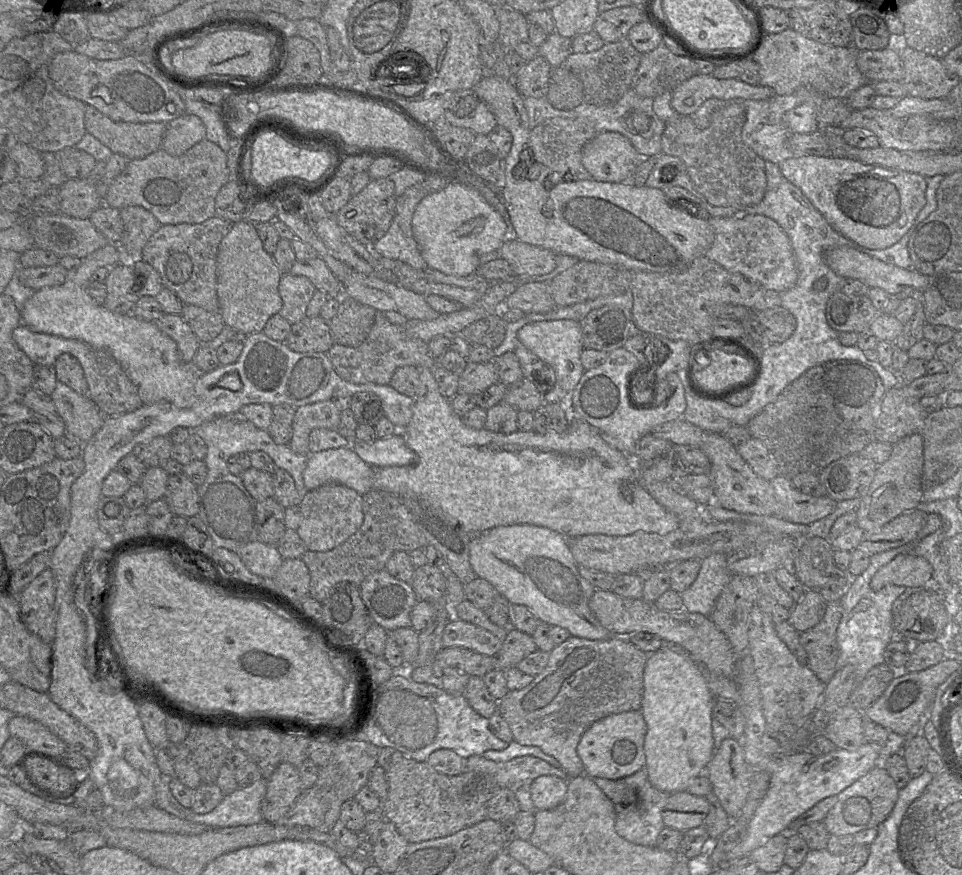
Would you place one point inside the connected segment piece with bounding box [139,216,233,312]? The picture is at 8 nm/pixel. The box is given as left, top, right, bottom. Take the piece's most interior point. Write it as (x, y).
(185, 255)

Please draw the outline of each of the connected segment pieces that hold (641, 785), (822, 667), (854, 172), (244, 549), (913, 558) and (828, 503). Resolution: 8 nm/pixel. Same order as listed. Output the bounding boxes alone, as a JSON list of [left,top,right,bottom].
[[591,767,670,847],[799,603,841,683],[779,155,926,249],[236,540,284,580],[870,554,933,591],[770,476,837,525]]

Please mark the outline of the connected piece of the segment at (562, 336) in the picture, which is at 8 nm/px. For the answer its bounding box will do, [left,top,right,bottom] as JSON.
[517,319,584,393]

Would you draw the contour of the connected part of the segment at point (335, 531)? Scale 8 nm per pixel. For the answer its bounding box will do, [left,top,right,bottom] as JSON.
[296,483,363,552]

